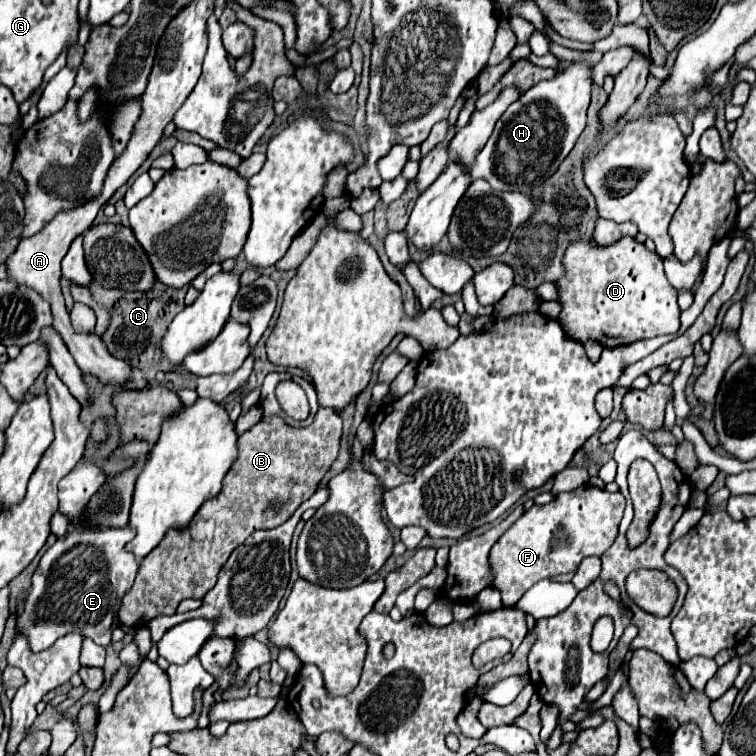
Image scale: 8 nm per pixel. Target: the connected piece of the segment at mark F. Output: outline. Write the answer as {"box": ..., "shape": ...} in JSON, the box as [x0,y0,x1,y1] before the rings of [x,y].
{"box":[490,485,624,607],"shape":[[[592,485],[558,493],[548,505],[530,507],[490,551],[494,587],[502,593],[502,605],[514,607],[526,589],[540,579],[576,571],[580,561],[588,555],[600,557],[614,543],[622,515],[624,497]]]}

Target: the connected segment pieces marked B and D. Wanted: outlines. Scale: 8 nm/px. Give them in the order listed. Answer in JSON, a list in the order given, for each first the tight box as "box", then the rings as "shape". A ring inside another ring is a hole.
[{"box":[118,409,342,627],"shape":[[[322,409],[316,413],[314,423],[310,427],[290,427],[282,421],[282,417],[262,417],[254,427],[240,435],[238,443],[238,459],[232,465],[230,473],[222,481],[222,493],[218,497],[208,499],[198,513],[194,515],[192,523],[184,529],[170,529],[162,539],[162,545],[154,549],[142,563],[136,575],[134,585],[124,595],[118,619],[128,627],[138,627],[148,623],[158,615],[174,615],[178,603],[182,599],[202,599],[214,585],[222,565],[228,561],[230,553],[240,547],[254,531],[258,529],[272,529],[282,525],[292,517],[292,513],[314,495],[318,483],[328,473],[330,465],[336,461],[342,437],[342,419],[332,409]]]},{"box":[554,237,680,349],"shape":[[[622,237],[620,241],[608,247],[600,247],[592,241],[572,241],[564,253],[562,265],[564,275],[558,281],[554,281],[558,289],[556,301],[562,305],[562,311],[558,313],[558,323],[576,341],[584,343],[588,339],[594,339],[602,347],[614,349],[630,345],[640,339],[678,331],[680,327],[680,309],[676,303],[678,293],[666,279],[662,259],[654,251],[648,251],[634,237]]]}]

